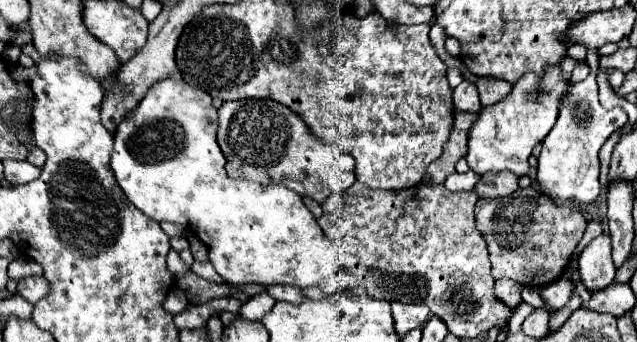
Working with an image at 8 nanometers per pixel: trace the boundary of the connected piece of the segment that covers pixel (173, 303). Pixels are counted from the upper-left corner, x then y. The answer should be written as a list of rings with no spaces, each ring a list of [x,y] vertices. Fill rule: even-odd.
[[[172,289],[172,291],[168,293],[168,297],[166,297],[166,301],[164,301],[162,307],[164,307],[168,313],[176,315],[176,313],[182,313],[182,311],[184,311],[186,303],[188,303],[186,293],[184,293],[182,289]]]

